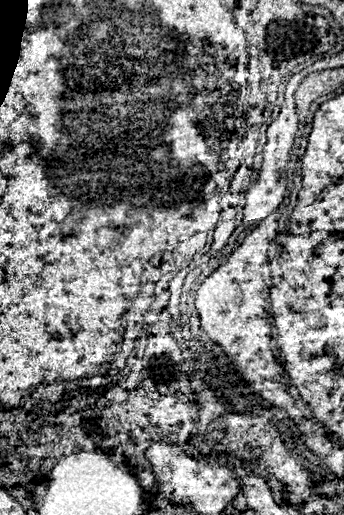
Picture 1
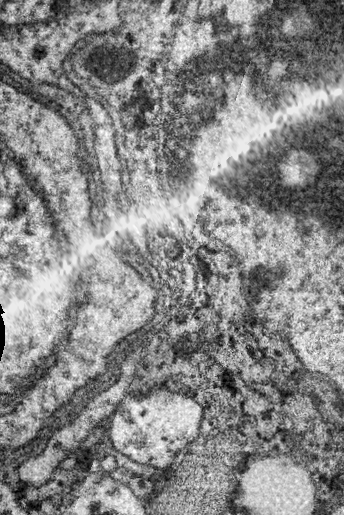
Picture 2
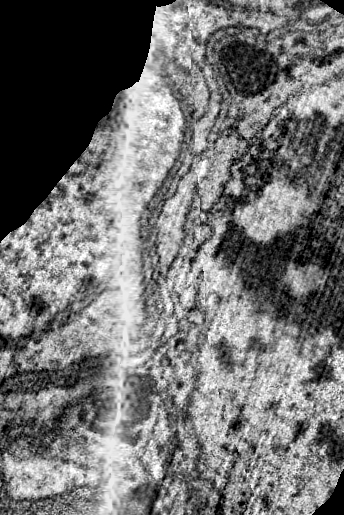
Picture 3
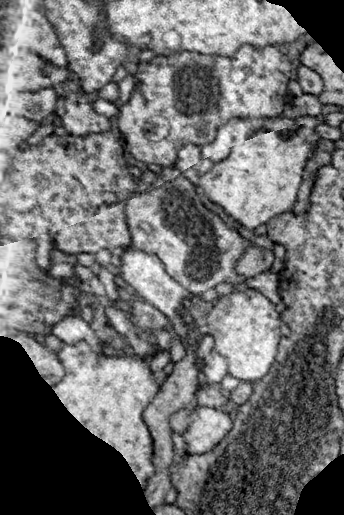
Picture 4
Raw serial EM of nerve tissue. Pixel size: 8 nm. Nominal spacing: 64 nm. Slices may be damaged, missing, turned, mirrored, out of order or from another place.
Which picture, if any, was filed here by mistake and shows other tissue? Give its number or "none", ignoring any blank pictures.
4

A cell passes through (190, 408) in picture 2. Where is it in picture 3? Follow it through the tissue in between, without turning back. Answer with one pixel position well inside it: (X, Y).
(29, 476)

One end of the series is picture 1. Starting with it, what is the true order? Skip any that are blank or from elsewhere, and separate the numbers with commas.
1, 3, 2

